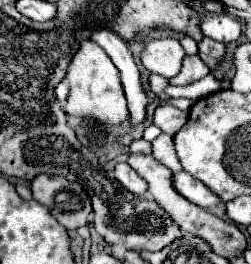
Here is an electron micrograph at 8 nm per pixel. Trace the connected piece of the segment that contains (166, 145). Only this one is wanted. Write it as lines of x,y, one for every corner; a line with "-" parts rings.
159,134
153,142
153,156
165,164
169,170
173,172
181,172
183,166
181,162
177,162
177,152
175,152
175,146
173,146
173,138
167,136
167,134

